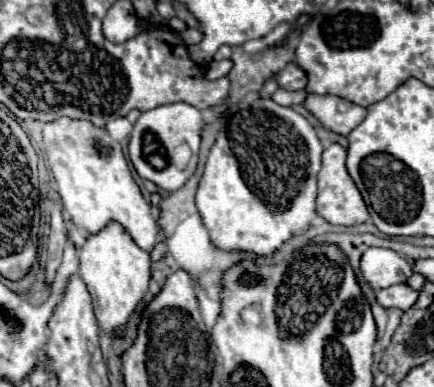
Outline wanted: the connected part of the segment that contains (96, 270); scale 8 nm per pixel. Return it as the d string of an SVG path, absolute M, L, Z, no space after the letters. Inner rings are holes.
M111 222L95 236L87 236L85 246L79 250L79 276L83 278L91 298L99 328L103 334L123 332L137 304L145 298L149 290L149 252L139 250L129 234L117 224Z

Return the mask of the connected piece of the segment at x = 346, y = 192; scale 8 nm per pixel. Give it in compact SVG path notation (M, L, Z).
M331 144L323 152L323 166L319 172L319 198L317 198L317 212L331 224L341 224L341 226L355 226L363 224L369 220L367 206L363 202L363 196L359 194L357 186L351 182L351 176L347 174L345 168L345 148L339 144Z

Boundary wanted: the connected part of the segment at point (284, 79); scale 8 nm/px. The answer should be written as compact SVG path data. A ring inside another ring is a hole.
M289 62L281 72L275 74L277 84L285 90L303 90L307 84L307 76L301 68L297 68L297 64Z

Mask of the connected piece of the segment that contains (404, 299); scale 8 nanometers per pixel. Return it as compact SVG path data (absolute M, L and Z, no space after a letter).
M395 284L383 290L377 290L377 302L383 308L399 308L399 310L407 310L413 306L417 298L417 292L411 290L407 284Z

